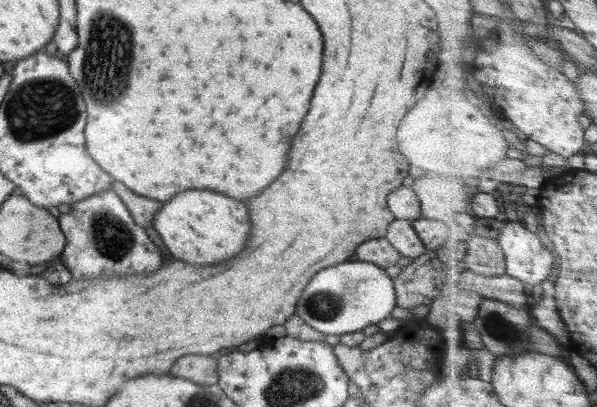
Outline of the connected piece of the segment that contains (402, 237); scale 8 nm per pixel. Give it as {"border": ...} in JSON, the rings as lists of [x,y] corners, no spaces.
{"border":[[[394,219],[387,227],[384,239],[387,239],[401,256],[416,258],[427,251],[421,239],[413,230],[411,222],[405,219]]]}

